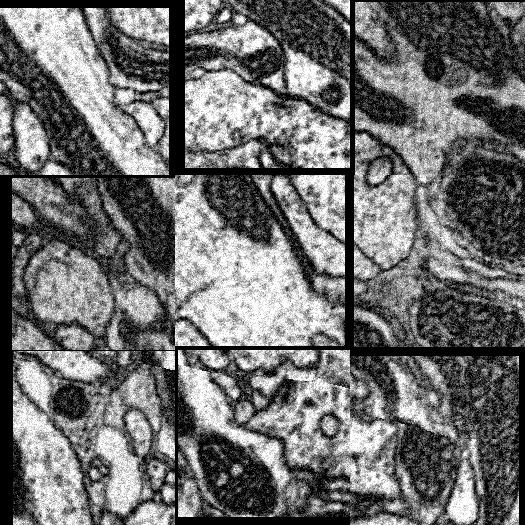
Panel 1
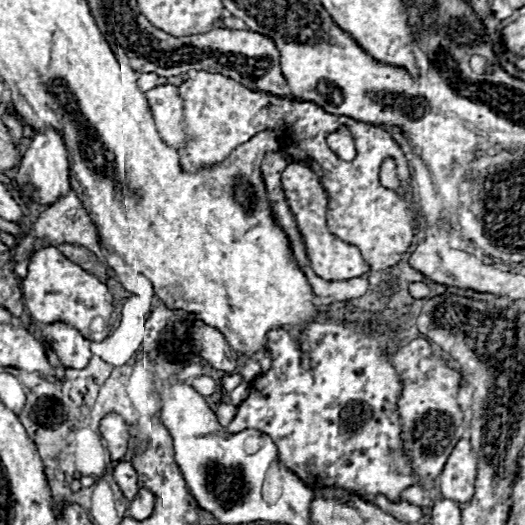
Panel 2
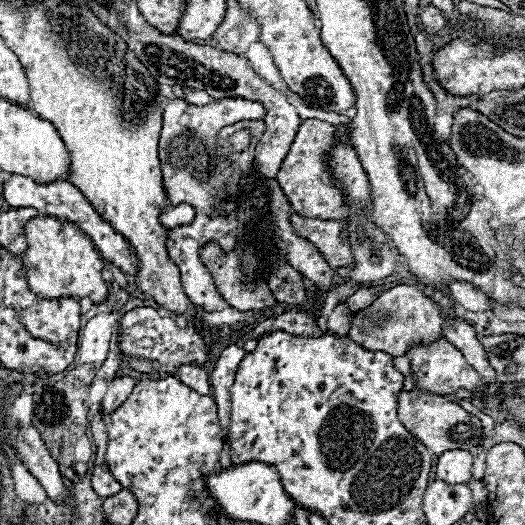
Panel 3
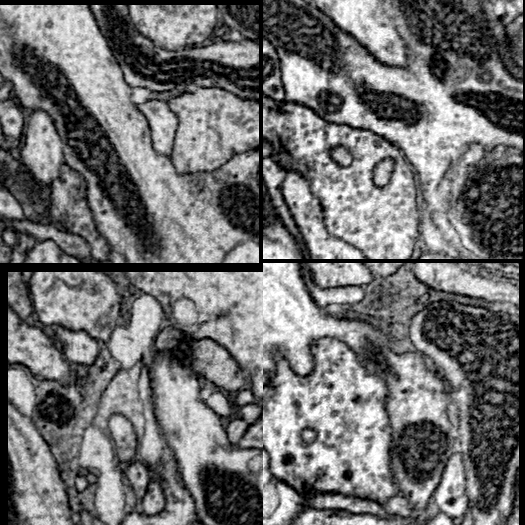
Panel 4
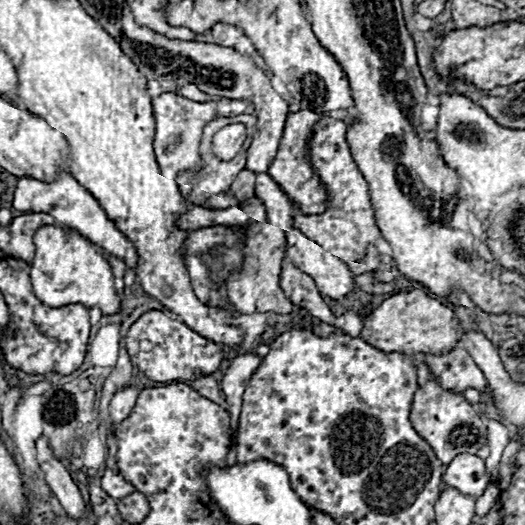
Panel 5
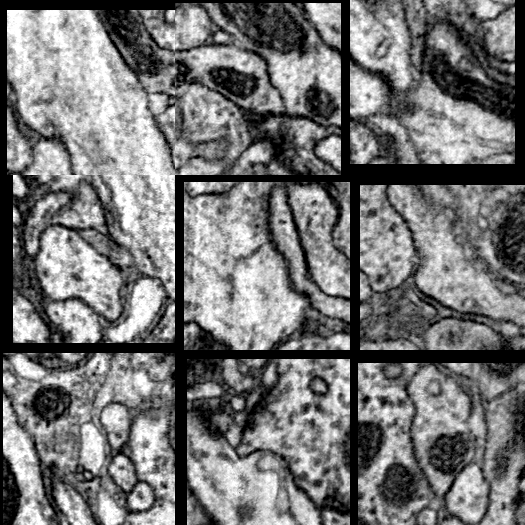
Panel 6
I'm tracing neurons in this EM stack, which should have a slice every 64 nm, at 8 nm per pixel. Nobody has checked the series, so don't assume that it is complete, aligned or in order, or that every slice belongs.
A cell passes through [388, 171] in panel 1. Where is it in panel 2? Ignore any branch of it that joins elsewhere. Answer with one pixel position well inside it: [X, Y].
[389, 170]

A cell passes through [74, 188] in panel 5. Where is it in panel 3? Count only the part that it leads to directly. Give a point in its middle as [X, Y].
[59, 199]

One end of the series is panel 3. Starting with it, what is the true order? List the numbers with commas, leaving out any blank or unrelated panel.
3, 5, 6, 2, 4, 1

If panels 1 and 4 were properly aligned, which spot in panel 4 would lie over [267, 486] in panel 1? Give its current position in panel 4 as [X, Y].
[262, 502]

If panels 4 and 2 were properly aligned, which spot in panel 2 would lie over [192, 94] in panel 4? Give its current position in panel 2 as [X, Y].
[196, 79]

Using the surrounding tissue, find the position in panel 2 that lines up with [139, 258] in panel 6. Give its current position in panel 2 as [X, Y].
[126, 277]

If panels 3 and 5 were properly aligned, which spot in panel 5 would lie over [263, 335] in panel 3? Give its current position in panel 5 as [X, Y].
[272, 339]

